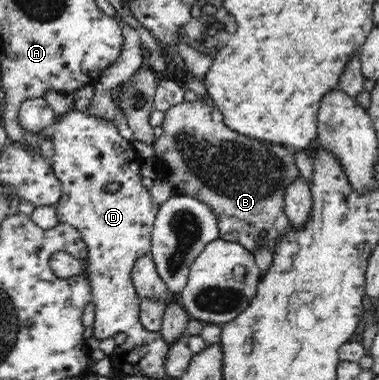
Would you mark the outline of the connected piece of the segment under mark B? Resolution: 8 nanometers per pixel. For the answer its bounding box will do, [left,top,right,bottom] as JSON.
[153,99,303,254]

